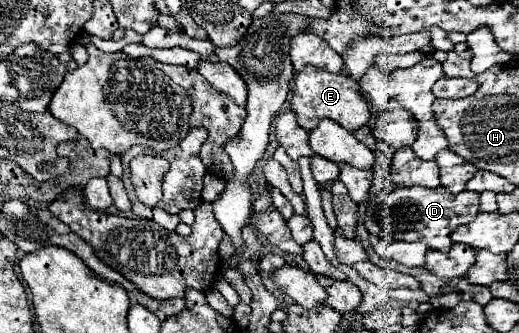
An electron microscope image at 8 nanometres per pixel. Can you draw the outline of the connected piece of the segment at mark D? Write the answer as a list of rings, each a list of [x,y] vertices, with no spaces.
[[[398,187],[390,193],[380,193],[370,199],[366,213],[366,229],[382,239],[398,239],[398,241],[424,241],[430,249],[450,251],[452,239],[450,233],[474,219],[478,215],[478,199],[474,191],[462,191],[452,195],[446,187]]]

